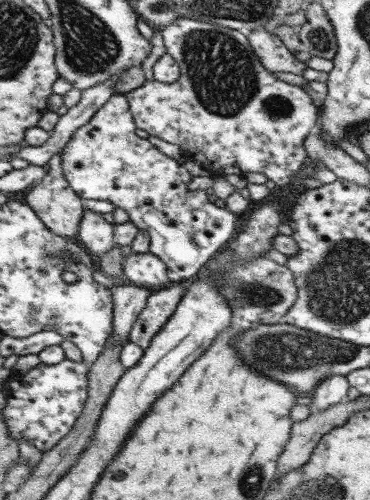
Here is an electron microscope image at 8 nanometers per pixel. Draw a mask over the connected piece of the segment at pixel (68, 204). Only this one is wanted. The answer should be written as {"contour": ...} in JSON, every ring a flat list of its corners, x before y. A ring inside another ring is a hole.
{"contour":[[62,152,53,156,49,163,49,173,25,195,25,201,30,204,38,216,46,223,51,231,67,237,67,239,77,240,79,226,82,225,83,214,86,213,86,204,83,198,70,186,66,174,62,168]]}

